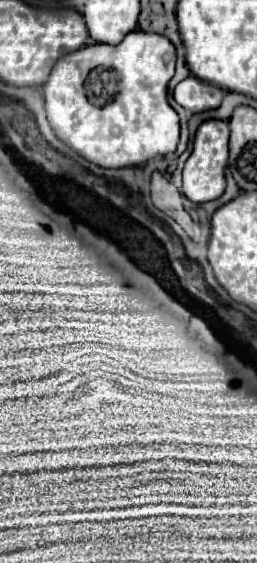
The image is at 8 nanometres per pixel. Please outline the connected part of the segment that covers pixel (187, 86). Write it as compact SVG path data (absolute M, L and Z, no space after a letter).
M189 75L187 79L183 79L175 91L173 91L173 99L187 111L191 113L201 113L201 111L209 111L209 109L217 109L223 101L223 89L203 83L201 79Z

